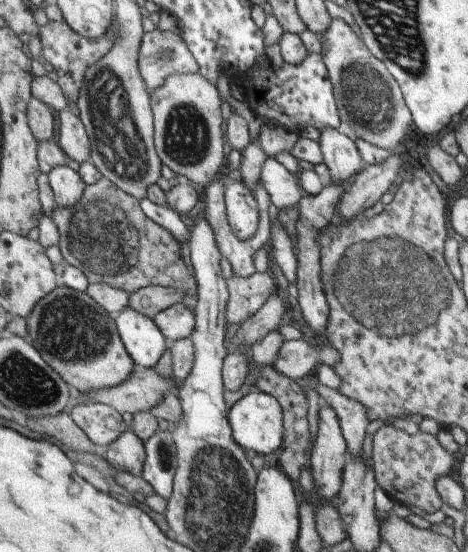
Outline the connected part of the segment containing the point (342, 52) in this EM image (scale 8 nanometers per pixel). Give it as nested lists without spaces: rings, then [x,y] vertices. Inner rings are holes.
[[[332,18],[321,35],[321,56],[334,94],[339,121],[348,126],[349,138],[363,139],[374,147],[390,151],[410,133],[411,113],[402,99],[400,88],[386,67],[372,57],[352,29],[340,18]]]

